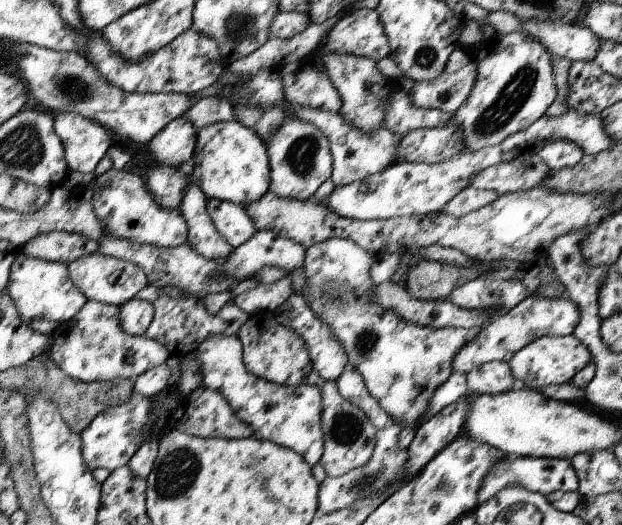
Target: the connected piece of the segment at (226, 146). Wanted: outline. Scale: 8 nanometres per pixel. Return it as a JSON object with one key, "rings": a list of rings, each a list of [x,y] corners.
{"rings":[[[236,121],[214,123],[198,130],[191,179],[208,199],[228,201],[248,207],[262,199],[271,183],[270,163],[264,141],[258,133]]]}

